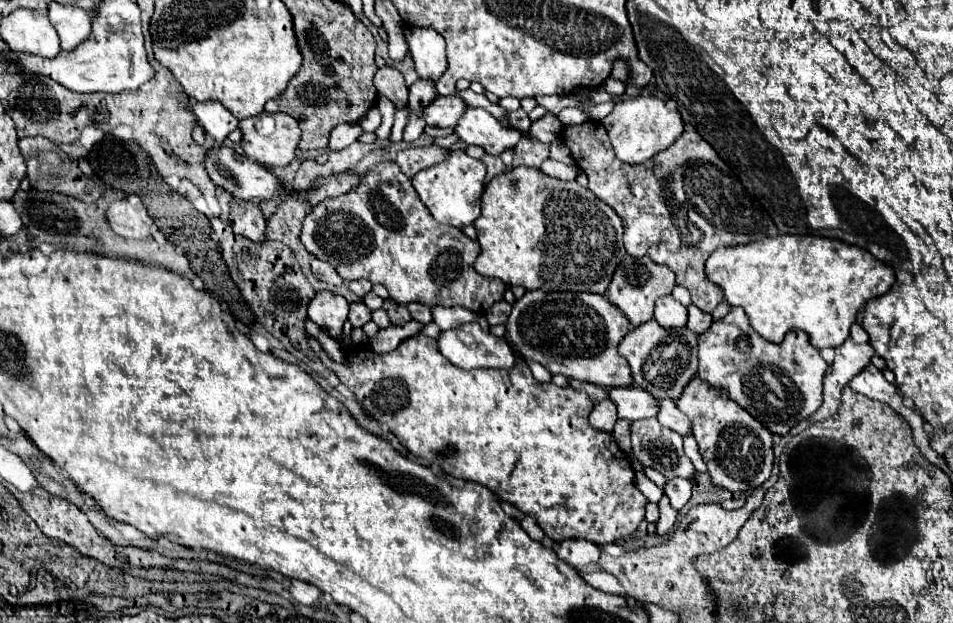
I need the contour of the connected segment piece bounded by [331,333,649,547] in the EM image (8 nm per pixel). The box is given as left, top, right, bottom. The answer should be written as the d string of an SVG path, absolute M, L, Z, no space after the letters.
M419 333L413 335L405 341L399 343L399 347L391 353L373 353L373 351L365 351L365 349L355 349L349 353L349 365L339 365L339 363L331 363L331 369L337 373L337 377L357 395L357 399L367 407L367 411L373 415L373 419L377 419L379 423L389 425L389 429L395 433L395 437L401 441L401 445L405 445L415 457L427 459L429 463L439 465L439 471L443 471L445 475L453 475L457 479L465 479L465 481L473 481L473 483L481 483L485 487L489 487L497 497L513 503L517 509L521 509L527 515L533 515L537 519L537 525L545 531L547 537L555 539L555 541L565 541L565 539L587 539L597 543L599 547L613 543L617 539L629 537L637 531L639 523L645 519L645 505L649 503L647 497L635 487L633 479L635 479L635 471L631 467L631 463L627 461L627 455L617 447L615 439L611 433L605 431L597 431L595 427L589 425L589 413L591 413L591 399L583 393L583 391L575 391L573 387L557 387L553 383L539 383L533 379L525 359L521 359L517 355L517 363L513 369L475 369L475 371L465 371L459 369L455 365L451 365L437 349L435 339Z

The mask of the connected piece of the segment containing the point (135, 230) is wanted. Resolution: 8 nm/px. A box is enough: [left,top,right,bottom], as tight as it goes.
[107,195,153,239]

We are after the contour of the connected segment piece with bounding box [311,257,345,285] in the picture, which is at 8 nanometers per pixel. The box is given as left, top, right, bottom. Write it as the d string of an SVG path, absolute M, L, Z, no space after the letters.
M313 257L313 261L311 261L311 271L313 271L313 275L315 275L319 281L325 281L325 283L329 283L329 285L343 285L343 283L345 283L345 281L339 277L339 273L337 273L329 263L319 261L317 257Z

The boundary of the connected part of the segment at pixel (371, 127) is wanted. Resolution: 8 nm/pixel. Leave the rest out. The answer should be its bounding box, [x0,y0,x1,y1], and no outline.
[359,107,381,131]

